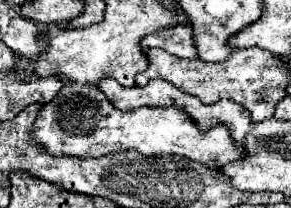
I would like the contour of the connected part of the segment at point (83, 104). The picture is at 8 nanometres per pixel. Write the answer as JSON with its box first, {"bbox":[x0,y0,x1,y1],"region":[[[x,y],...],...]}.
{"bbox":[31,84,245,168],"region":[[[63,84],[61,90],[57,92],[57,96],[41,106],[39,116],[31,128],[31,136],[33,142],[43,148],[43,152],[51,154],[51,156],[75,156],[75,158],[99,158],[105,154],[113,154],[113,152],[125,152],[125,150],[137,150],[145,156],[155,156],[155,154],[181,154],[185,158],[191,158],[195,162],[207,164],[211,168],[217,166],[225,166],[229,162],[239,160],[241,156],[245,156],[245,148],[237,146],[229,134],[229,130],[223,124],[213,126],[209,132],[201,132],[197,128],[197,124],[183,112],[177,108],[137,108],[137,110],[117,110],[111,106],[111,102],[103,96],[103,92],[95,86],[95,84]]]}

